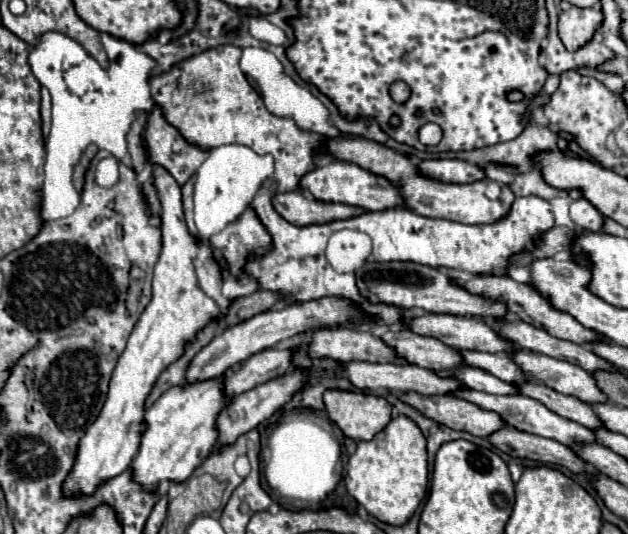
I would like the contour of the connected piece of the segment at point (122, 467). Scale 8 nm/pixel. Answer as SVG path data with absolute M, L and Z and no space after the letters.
M150 162L150 168L162 202L162 252L154 268L152 302L142 312L128 338L126 350L118 358L110 390L98 418L78 442L72 470L62 484L62 494L66 498L92 496L104 482L128 470L130 460L138 452L138 428L142 428L144 400L160 372L178 360L184 344L194 340L196 332L204 328L210 318L220 318L222 308L230 306L220 292L222 280L218 264L212 258L212 250L206 244L198 244L188 234L178 182L160 164Z

